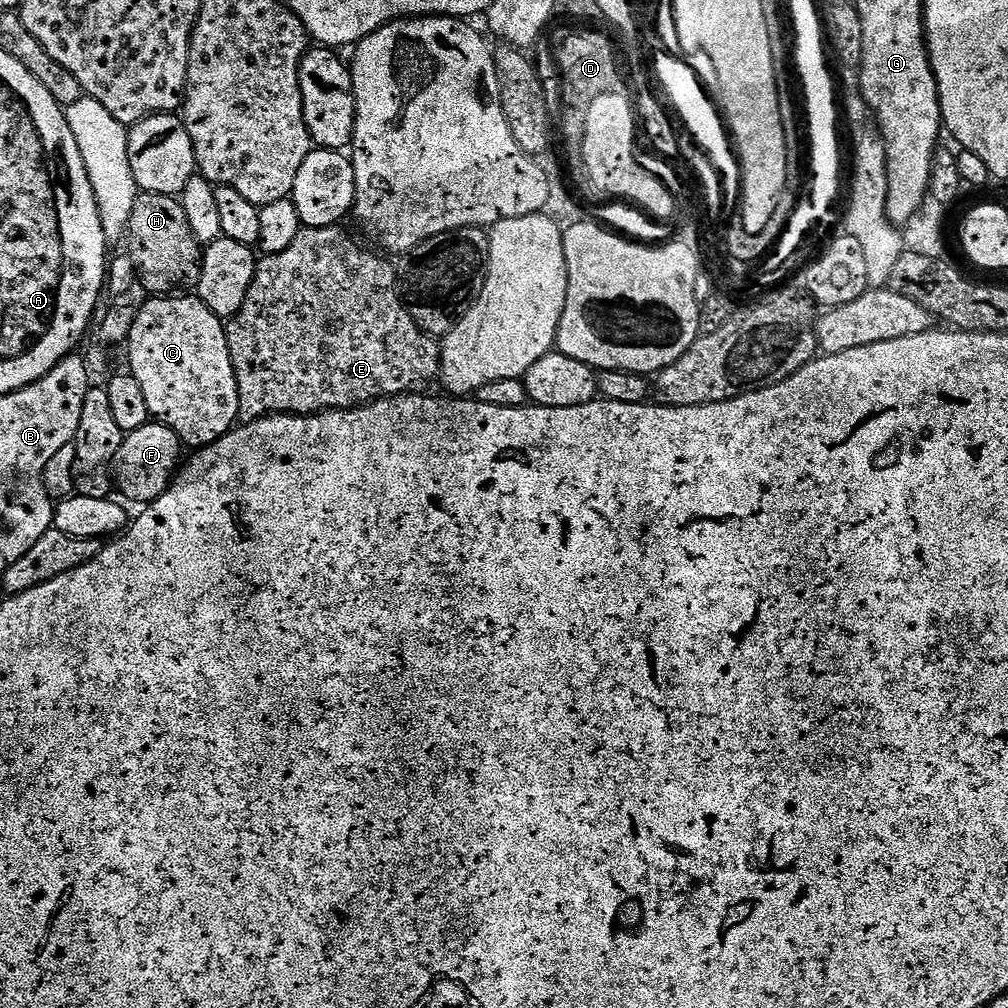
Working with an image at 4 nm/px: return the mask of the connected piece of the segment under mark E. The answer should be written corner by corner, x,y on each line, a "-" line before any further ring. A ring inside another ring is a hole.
301,227
298,238
286,250
277,256
264,256
257,263
256,273
252,279
246,300
238,310
236,316
231,317
227,325
228,349
234,366
234,374
238,382
240,395
239,419
244,422
261,420
263,416
273,414
291,414
293,416
311,416
339,410
341,408
359,408
362,404
370,404
374,400
383,400
385,396
403,396
416,394
427,386
431,380
435,381
440,375
440,344
433,337
416,325
414,318
404,308
400,300
400,293
396,287
396,269
387,264
380,256
372,252
363,252
346,233
343,227
305,228

